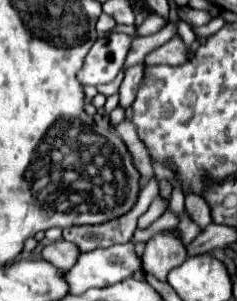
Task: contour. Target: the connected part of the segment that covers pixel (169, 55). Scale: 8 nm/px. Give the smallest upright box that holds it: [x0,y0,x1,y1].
[146,36,186,66]

